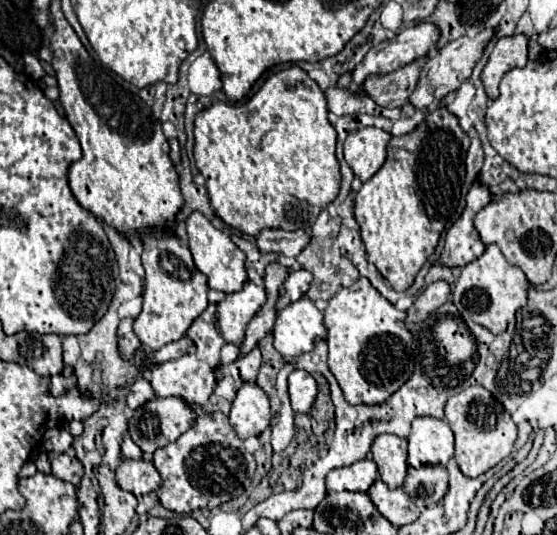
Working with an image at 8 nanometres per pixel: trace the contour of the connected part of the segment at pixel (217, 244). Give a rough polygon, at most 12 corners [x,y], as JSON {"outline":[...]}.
{"outline":[[199,211],[189,249],[209,287],[241,291],[245,253]]}

